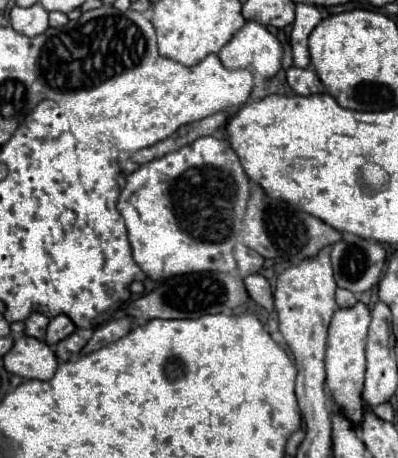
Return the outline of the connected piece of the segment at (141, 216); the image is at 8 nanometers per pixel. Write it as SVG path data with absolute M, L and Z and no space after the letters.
M199 137L197 141L167 153L159 159L139 165L137 171L127 175L127 185L119 195L117 209L125 219L129 231L129 243L133 247L133 259L151 279L163 279L193 271L233 271L235 269L235 197L239 189L249 189L249 181L239 163L239 157L231 149L229 141L219 137Z

